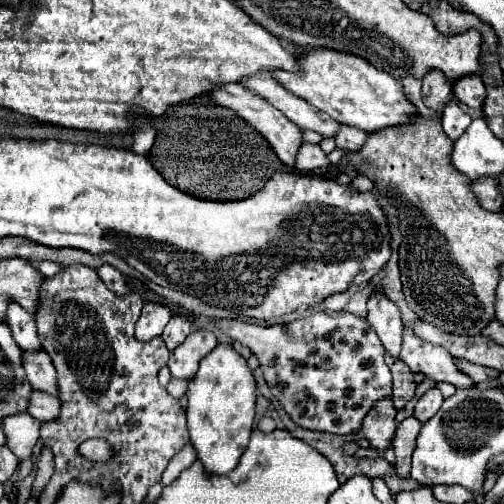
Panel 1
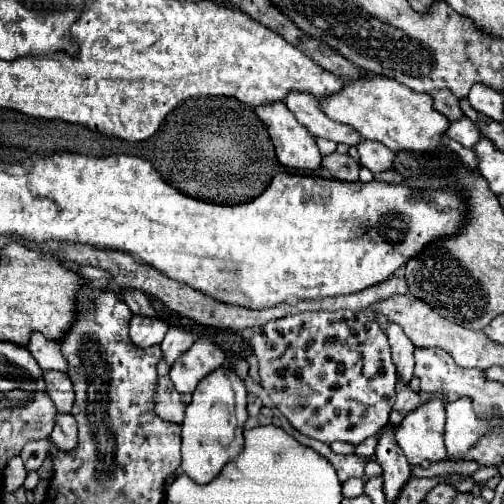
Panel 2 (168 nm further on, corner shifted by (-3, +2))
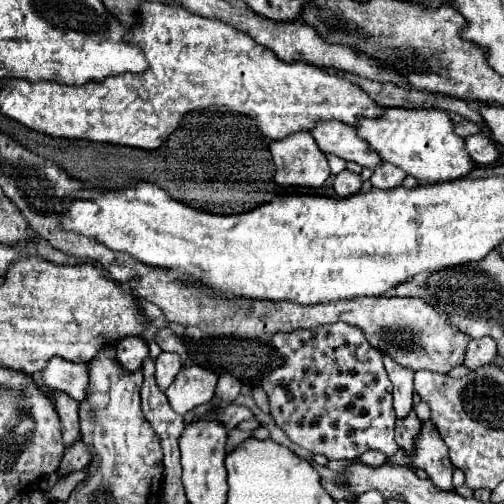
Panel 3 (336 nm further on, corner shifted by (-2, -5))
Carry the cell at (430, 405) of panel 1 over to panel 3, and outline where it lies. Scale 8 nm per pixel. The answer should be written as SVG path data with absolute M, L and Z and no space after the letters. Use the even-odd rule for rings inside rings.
M428 420L422 424L418 436L414 438L414 450L408 454L406 450L398 450L394 456L386 460L386 464L406 464L406 468L426 470L428 478L442 490L452 490L452 462L448 458L448 448L444 440L438 436L438 430Z

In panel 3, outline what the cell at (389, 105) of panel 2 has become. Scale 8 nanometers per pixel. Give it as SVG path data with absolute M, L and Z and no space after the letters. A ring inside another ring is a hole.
M382 108L382 120L358 120L356 132L382 160L402 168L420 184L454 180L466 176L474 166L464 150L464 138L454 134L448 112L438 108Z

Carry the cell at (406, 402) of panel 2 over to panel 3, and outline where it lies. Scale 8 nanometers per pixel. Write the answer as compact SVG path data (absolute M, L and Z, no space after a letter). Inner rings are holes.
M414 410L410 412L410 416L406 416L406 420L396 420L396 428L394 428L394 432L396 432L396 442L398 442L406 452L410 452L410 450L414 448L414 436L418 434L420 426L422 426L422 422L420 422L420 418L416 416Z

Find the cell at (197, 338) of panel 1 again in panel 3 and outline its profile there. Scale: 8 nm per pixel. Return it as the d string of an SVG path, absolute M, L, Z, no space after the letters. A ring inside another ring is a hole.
M198 364L186 366L178 372L174 382L168 386L166 396L174 412L186 414L198 404L206 404L214 398L218 376L212 370L206 370Z

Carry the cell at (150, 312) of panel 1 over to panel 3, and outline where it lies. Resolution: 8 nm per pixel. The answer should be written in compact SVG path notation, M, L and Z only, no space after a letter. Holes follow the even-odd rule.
M132 336L132 338L122 338L116 344L116 352L118 352L118 362L126 368L126 370L136 370L142 366L144 358L150 354L148 342L142 340L140 336Z

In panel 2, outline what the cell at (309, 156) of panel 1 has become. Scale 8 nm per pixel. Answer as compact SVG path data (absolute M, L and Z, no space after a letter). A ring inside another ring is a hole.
M341 153L327 155L323 159L323 167L329 169L331 175L339 181L357 181L359 179L359 169L361 169L361 165L353 157L341 155Z

